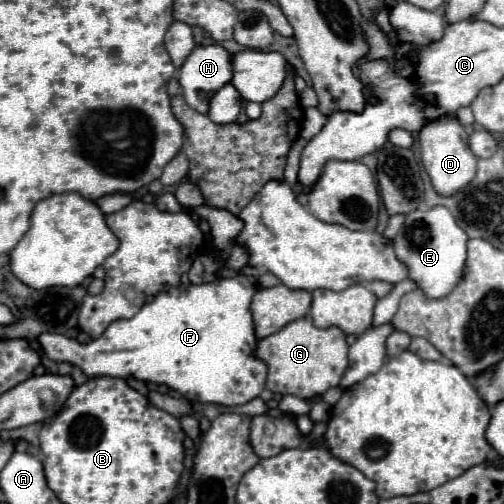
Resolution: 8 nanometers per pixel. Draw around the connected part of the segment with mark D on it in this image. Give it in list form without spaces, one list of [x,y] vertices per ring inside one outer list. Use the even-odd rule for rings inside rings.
[[[446,115],[446,119],[438,119],[438,123],[426,123],[426,127],[418,131],[418,143],[422,165],[428,171],[432,185],[440,195],[454,195],[474,179],[478,157],[470,151],[468,133],[460,125],[456,115]]]

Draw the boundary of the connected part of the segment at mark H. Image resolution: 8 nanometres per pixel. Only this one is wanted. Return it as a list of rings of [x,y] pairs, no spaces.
[[[218,43],[196,47],[180,67],[182,95],[198,113],[208,113],[210,99],[226,83],[230,83],[230,53]]]

